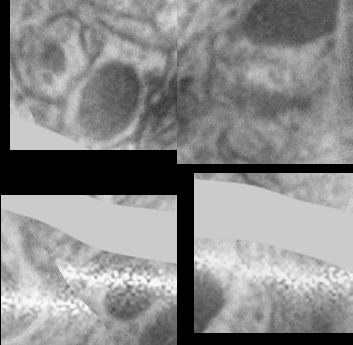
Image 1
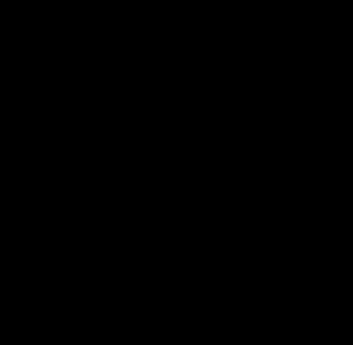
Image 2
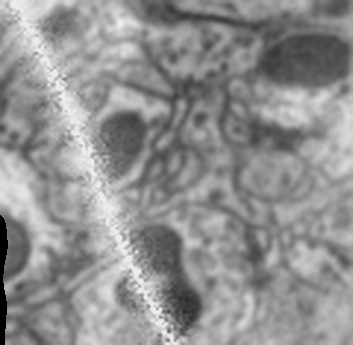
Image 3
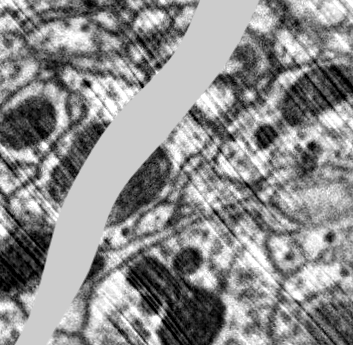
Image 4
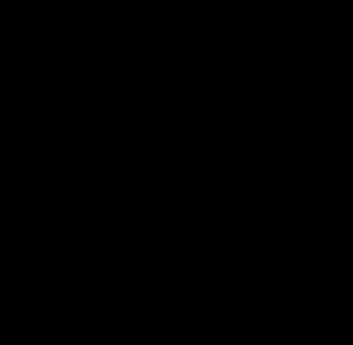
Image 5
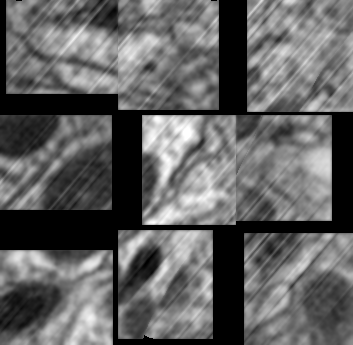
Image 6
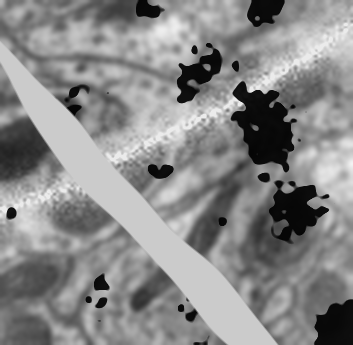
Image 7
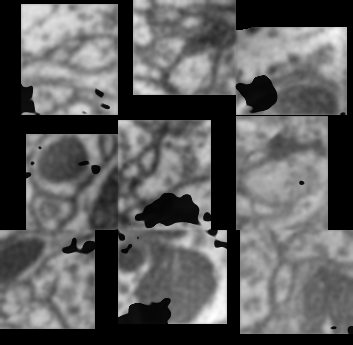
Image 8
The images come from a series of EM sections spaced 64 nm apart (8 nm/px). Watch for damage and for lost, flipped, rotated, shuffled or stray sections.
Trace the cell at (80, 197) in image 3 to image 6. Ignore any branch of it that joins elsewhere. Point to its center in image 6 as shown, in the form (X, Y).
(0, 188)

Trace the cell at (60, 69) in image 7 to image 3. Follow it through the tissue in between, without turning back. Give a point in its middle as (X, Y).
(114, 154)

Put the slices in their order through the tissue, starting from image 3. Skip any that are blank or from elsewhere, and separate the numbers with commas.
3, 1, 8, 4, 6, 7

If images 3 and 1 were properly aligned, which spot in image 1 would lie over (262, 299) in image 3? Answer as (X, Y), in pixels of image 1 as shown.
(280, 305)

